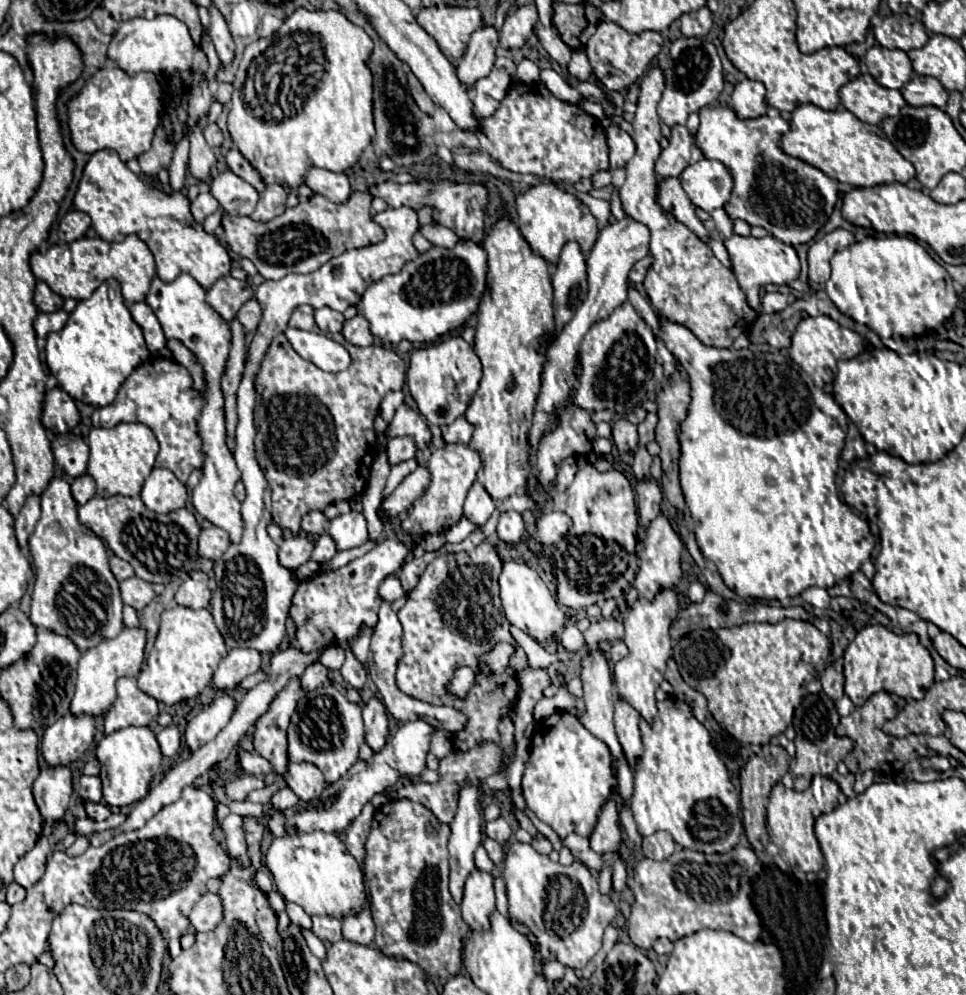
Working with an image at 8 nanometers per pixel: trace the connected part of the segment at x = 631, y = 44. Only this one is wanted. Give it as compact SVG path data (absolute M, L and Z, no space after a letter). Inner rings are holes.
M600 22L596 34L586 42L586 54L594 68L596 78L604 84L604 88L620 92L630 84L634 84L640 76L644 76L652 58L660 52L660 46L662 46L662 36L658 32L630 34L624 28L616 26L614 22Z

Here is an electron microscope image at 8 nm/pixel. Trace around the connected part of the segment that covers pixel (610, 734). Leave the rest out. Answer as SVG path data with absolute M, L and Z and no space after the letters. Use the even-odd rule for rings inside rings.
M598 650L588 652L582 658L580 678L582 678L582 684L584 684L584 710L578 716L578 720L588 732L592 732L596 738L606 742L606 746L612 752L612 772L616 774L618 772L618 760L622 758L622 746L620 746L620 742L616 738L614 720L612 720L612 716L614 716L614 684L612 684L612 676L610 676L608 658L602 652L598 652Z

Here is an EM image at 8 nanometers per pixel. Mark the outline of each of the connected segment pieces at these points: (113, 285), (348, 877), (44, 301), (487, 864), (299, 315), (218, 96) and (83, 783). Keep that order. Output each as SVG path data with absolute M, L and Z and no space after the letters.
M106 280L90 298L78 302L62 330L50 332L46 338L46 364L60 388L74 400L84 400L84 404L92 406L108 406L116 398L120 384L150 356L142 328L132 320L122 300L120 284L116 280Z
M310 832L274 838L266 864L284 900L302 906L308 916L334 916L342 920L348 914L358 914L368 904L362 868L336 834Z
M38 280L38 282L36 282L36 290L34 290L34 304L36 304L36 308L38 308L40 312L50 314L50 312L62 310L64 300L62 300L62 296L58 296L56 292L52 292L46 282Z
M480 846L480 848L476 850L476 868L482 870L482 872L492 872L492 870L494 870L494 864L492 864L492 860L488 858L484 846Z
M298 306L294 310L294 314L290 316L288 326L300 328L300 330L310 330L310 332L320 332L320 328L314 322L314 308L312 306Z
M220 82L218 88L216 88L216 92L214 92L214 100L218 100L220 104L228 104L230 96L232 96L232 84Z
M82 776L78 790L80 790L80 798L84 800L90 800L90 802L102 800L102 782L98 776Z

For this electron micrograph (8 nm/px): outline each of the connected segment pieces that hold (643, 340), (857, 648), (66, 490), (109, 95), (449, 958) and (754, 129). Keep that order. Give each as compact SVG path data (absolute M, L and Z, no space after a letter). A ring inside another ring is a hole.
M624 302L608 318L590 326L580 344L580 364L582 374L574 402L590 412L612 408L618 414L628 414L638 406L638 402L642 404L648 382L654 376L656 336L652 328L636 314L632 304Z
M876 624L862 628L844 652L846 694L856 706L862 706L872 694L886 690L902 698L922 700L924 692L934 684L934 660L920 644L916 634L894 634Z
M54 478L44 490L42 518L28 544L36 568L30 622L70 638L80 652L96 646L100 638L114 638L124 628L118 580L110 572L104 542L78 520L70 484Z
M102 68L90 76L82 90L66 104L72 144L86 154L94 154L104 148L116 150L122 162L138 158L152 146L162 106L164 86L156 74L140 72L136 76L128 76L120 68Z
M390 800L376 808L370 834L366 838L364 850L364 874L370 886L372 918L376 924L374 944L386 956L406 958L418 964L428 978L448 978L456 976L462 966L462 942L468 938L470 928L460 916L460 908L448 892L448 838L450 826L438 822L438 818L422 804L412 800Z
M730 106L702 108L698 116L700 128L696 132L696 146L706 158L724 162L734 178L732 198L724 210L732 218L746 220L750 226L764 226L772 236L792 246L810 242L834 210L838 182L818 168L782 152L780 136L788 132L790 124L780 116L738 120Z

